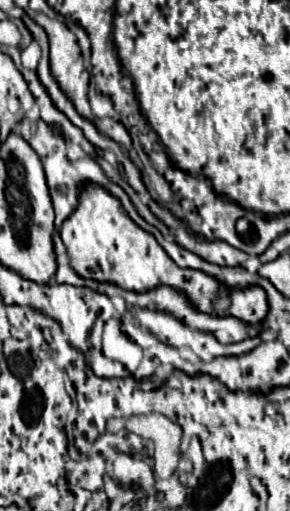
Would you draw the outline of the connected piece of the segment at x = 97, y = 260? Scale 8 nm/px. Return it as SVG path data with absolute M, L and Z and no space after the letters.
M88 184L82 190L78 208L60 228L60 238L66 244L72 270L82 278L116 284L132 292L152 290L152 286L176 286L180 294L188 294L188 298L192 298L192 306L196 306L196 310L216 314L212 302L222 296L220 284L200 270L176 266L154 236L138 228L128 214L124 214L120 202L96 184Z

